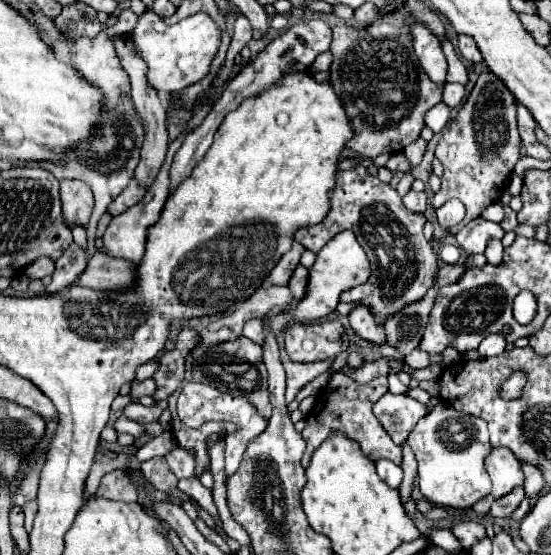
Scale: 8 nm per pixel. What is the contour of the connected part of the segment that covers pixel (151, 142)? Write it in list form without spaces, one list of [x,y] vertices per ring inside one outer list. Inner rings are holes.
[[[115,36],[115,48],[117,48],[117,54],[121,58],[121,64],[125,68],[125,72],[129,74],[131,78],[131,100],[133,100],[133,106],[137,110],[137,116],[141,118],[143,126],[145,126],[145,142],[141,146],[141,160],[139,160],[139,166],[135,170],[135,178],[139,180],[139,184],[143,186],[151,186],[151,182],[155,180],[161,164],[163,164],[163,158],[165,158],[165,152],[167,152],[167,146],[169,146],[169,138],[167,138],[167,118],[165,118],[165,104],[161,104],[157,92],[153,88],[147,86],[147,80],[145,80],[145,62],[141,58],[137,58],[137,54],[133,52],[133,44],[129,42],[123,42],[121,36]]]

